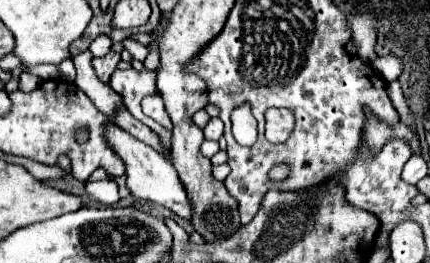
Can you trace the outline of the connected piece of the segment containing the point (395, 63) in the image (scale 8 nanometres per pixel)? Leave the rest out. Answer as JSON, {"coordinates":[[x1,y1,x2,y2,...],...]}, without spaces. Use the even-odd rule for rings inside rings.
{"coordinates":[[393,54,389,56,379,56,375,62,373,62,373,68,379,72,379,76,385,80,385,82,391,82,395,80,399,74,401,74,401,60]]}

